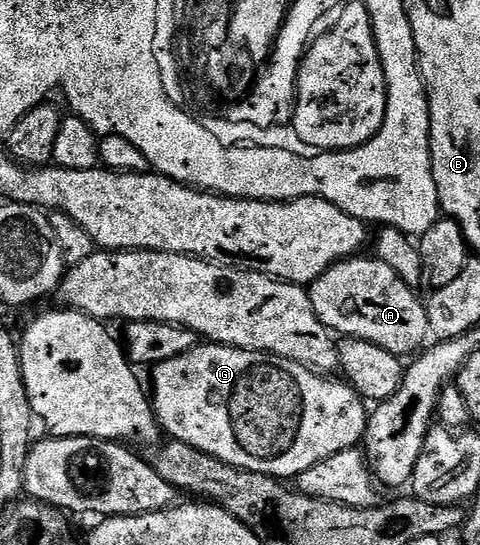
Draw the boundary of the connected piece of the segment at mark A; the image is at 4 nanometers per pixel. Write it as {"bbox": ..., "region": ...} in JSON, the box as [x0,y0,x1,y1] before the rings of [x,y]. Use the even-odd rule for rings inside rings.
{"bbox":[307,256,429,356],"region":[[[354,256],[344,262],[336,262],[334,266],[327,268],[327,272],[323,272],[315,281],[309,283],[307,289],[311,308],[315,308],[315,316],[319,316],[319,320],[334,335],[367,340],[398,356],[406,356],[405,354],[409,353],[412,355],[420,351],[426,345],[425,338],[427,339],[429,334],[425,302],[417,299],[418,291],[414,287],[399,280],[395,271],[387,268],[387,264],[383,264],[376,256],[361,257]]]}

